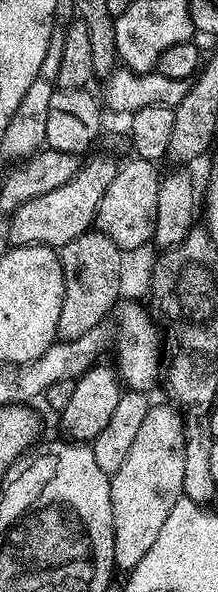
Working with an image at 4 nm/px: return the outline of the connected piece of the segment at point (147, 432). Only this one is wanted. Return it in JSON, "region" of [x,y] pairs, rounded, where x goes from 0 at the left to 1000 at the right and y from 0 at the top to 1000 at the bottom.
{"region":[[[693,684],[550,792],[505,802],[514,872],[523,873],[523,954],[592,966],[661,946],[679,926],[716,919],[771,865],[839,840],[844,743],[826,731],[826,699],[794,684]]]}

